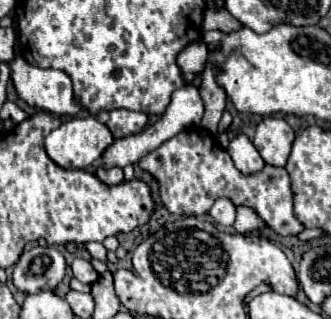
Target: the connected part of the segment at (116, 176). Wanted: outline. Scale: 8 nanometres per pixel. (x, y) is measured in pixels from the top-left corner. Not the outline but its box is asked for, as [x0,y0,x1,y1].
[96,167,122,185]

